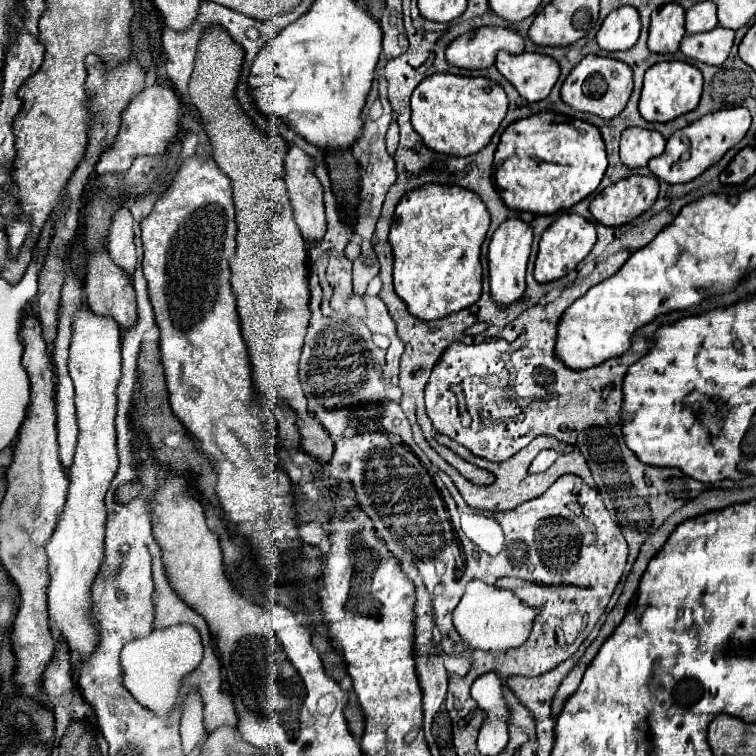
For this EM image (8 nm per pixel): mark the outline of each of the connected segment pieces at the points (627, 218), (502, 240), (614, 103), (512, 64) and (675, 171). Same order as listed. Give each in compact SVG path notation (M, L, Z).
M630 176L596 194L590 212L604 226L624 226L650 210L656 196L658 180L654 176Z
M508 220L494 232L488 252L488 278L490 278L490 298L498 306L510 306L524 296L526 290L524 276L530 256L530 244L532 244L532 228L522 220Z
M586 56L580 64L572 68L572 72L568 74L568 78L564 80L560 88L560 96L564 104L586 114L596 114L604 120L616 118L626 108L630 94L632 94L630 66L620 60L610 60L610 58L600 58L600 56Z
M522 52L516 56L498 54L496 68L528 102L548 98L552 86L560 76L560 68L554 58L530 52Z
M744 108L720 110L716 114L704 116L694 124L686 126L684 130L674 132L666 142L664 154L660 158L652 158L652 162L648 162L648 168L656 178L668 184L690 182L702 172L706 172L710 166L718 164L720 158L746 136L748 128L750 128L750 114Z

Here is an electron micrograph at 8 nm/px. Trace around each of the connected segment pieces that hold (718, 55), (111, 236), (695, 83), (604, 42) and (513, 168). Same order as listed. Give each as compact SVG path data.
M716 26L714 30L704 34L694 34L694 36L686 34L684 42L680 44L680 50L690 60L698 60L708 66L722 66L730 56L732 42L734 42L734 32Z
M126 206L118 208L112 216L112 224L108 230L108 252L116 264L120 264L128 276L136 266L136 250L134 250L134 232L132 232L132 214Z
M660 62L652 66L644 76L642 96L638 110L646 122L672 122L674 118L692 112L702 94L702 74L698 68L686 62Z
M622 6L602 22L596 44L606 52L630 50L640 36L640 16L632 6Z
M542 112L522 118L504 130L494 158L494 184L510 210L554 214L590 196L598 188L606 166L604 142L596 126Z

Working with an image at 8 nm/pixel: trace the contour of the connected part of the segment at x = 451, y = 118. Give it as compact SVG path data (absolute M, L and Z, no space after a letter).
M434 74L412 94L412 126L428 150L448 156L470 156L488 146L506 116L506 108L504 90L488 78Z

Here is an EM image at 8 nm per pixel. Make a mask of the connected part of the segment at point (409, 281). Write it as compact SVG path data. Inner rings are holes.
M424 184L402 196L394 210L394 222L388 242L394 254L394 288L406 302L408 312L424 322L440 320L472 306L482 292L482 266L480 248L490 226L490 214L478 194L460 186Z

